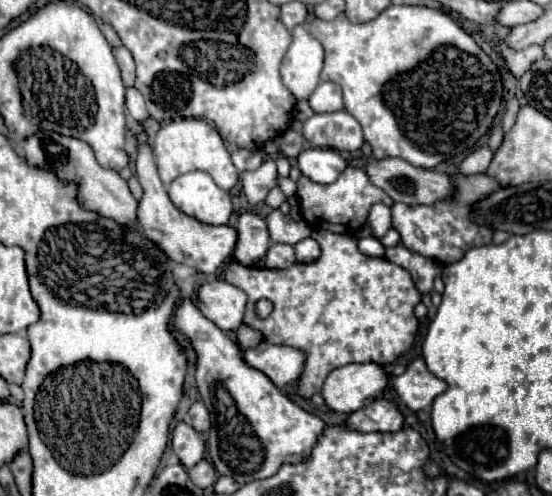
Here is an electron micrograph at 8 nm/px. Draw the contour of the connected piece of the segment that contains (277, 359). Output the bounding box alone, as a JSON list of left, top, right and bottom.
[242,341,304,387]

